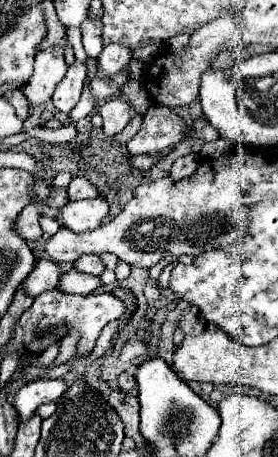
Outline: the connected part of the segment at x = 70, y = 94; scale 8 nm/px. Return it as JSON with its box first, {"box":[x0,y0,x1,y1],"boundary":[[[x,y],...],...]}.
{"box":[53,61,85,113],"boundary":[[[75,61],[73,65],[69,65],[66,75],[59,83],[55,95],[53,95],[53,105],[63,111],[69,113],[79,97],[81,97],[81,89],[83,89],[83,81],[85,81],[85,65],[79,61]]]}

